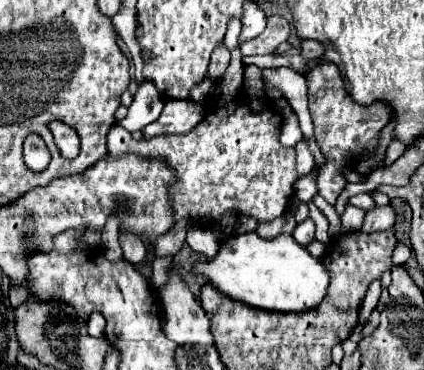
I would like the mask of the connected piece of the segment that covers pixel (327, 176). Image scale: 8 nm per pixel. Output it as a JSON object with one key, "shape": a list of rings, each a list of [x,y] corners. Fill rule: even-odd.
{"shape":[[[318,63],[306,73],[308,81],[308,99],[310,99],[310,115],[314,121],[314,133],[316,133],[316,143],[324,157],[328,159],[324,167],[320,167],[318,173],[318,193],[334,205],[342,189],[346,187],[346,179],[340,175],[338,169],[348,167],[350,159],[356,163],[362,155],[364,149],[374,149],[378,143],[378,133],[384,125],[390,123],[392,119],[392,109],[386,103],[374,103],[368,107],[358,105],[344,89],[344,81],[336,65],[328,63]]]}

